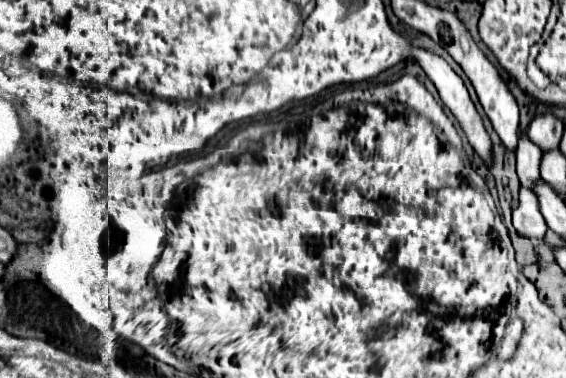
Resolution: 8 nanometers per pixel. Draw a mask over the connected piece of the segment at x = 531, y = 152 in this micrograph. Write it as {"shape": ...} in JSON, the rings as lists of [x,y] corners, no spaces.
{"shape":[[[520,135],[516,159],[518,159],[518,177],[520,177],[522,187],[534,191],[536,181],[540,179],[540,159],[542,159],[542,153],[528,139],[528,135]]]}

